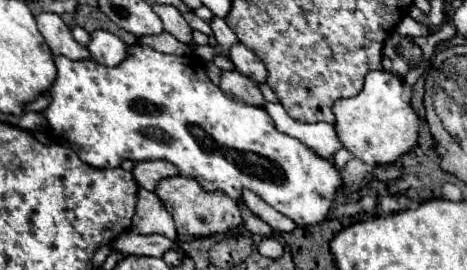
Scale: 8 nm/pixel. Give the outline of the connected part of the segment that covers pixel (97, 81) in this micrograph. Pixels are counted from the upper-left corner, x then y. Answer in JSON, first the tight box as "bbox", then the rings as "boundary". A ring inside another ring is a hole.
{"bbox":[42,45,342,225],"boundary":[[[130,45],[128,47],[128,59],[124,59],[124,63],[116,65],[116,67],[104,67],[92,59],[80,59],[80,61],[72,61],[72,59],[66,59],[62,55],[54,57],[54,63],[56,63],[56,69],[58,69],[58,75],[56,75],[56,81],[54,85],[50,87],[48,95],[50,95],[50,105],[42,111],[42,115],[46,117],[48,121],[48,127],[50,127],[50,133],[52,133],[52,139],[70,147],[84,163],[92,165],[92,167],[118,167],[124,159],[132,159],[132,161],[148,161],[148,159],[166,159],[170,163],[174,163],[180,171],[180,175],[184,177],[194,177],[200,181],[200,185],[206,189],[206,191],[214,191],[214,189],[220,189],[224,191],[226,195],[230,195],[232,199],[238,199],[242,195],[242,189],[252,189],[256,195],[260,195],[268,205],[272,205],[276,211],[280,211],[282,215],[290,217],[296,225],[314,225],[314,223],[320,223],[332,201],[334,201],[334,195],[336,195],[336,187],[342,183],[342,171],[330,161],[330,159],[320,159],[320,155],[316,155],[316,151],[308,151],[308,147],[304,147],[304,143],[300,143],[298,139],[292,139],[280,131],[274,129],[274,123],[272,119],[268,119],[268,113],[264,111],[264,107],[248,107],[248,103],[240,103],[236,99],[232,99],[230,95],[224,95],[224,91],[220,91],[218,85],[214,85],[202,63],[196,59],[196,57],[178,57],[178,55],[166,55],[166,53],[160,53],[152,47],[146,47],[146,45]]]}

